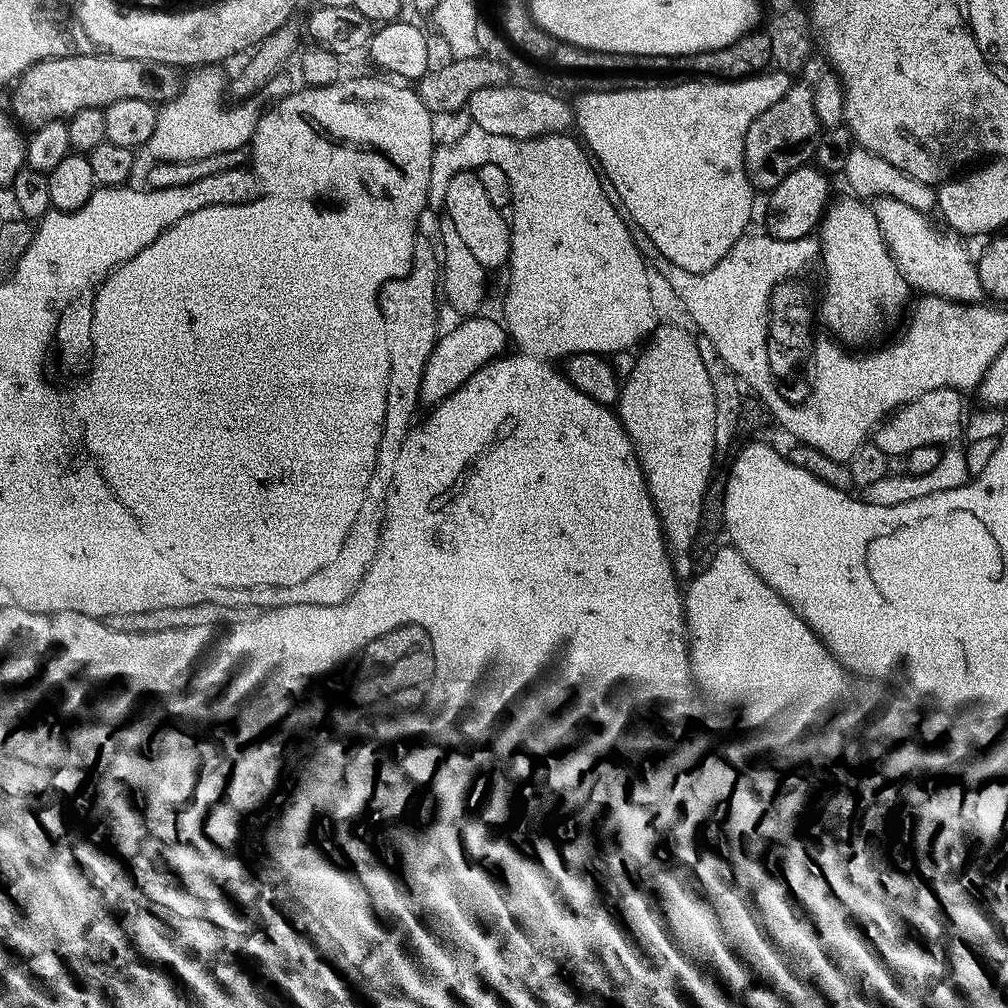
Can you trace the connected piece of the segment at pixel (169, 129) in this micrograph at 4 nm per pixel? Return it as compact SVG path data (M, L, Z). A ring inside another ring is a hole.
M212 66L193 71L184 89L181 87L172 101L159 105L154 134L146 145L156 160L194 162L194 158L210 158L210 154L241 150L251 141L260 122L261 109L256 109L252 102L243 103L242 108L224 108L226 76L215 71L218 70Z

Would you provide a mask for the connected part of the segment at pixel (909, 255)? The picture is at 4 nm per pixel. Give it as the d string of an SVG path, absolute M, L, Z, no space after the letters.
M881 196L875 204L880 233L896 264L896 271L904 276L909 289L916 291L917 288L920 294L940 296L943 300L954 300L957 304L974 304L985 299L986 293L976 269L977 261L968 253L964 245L967 243L959 235L943 227L935 228L929 213L914 210L894 197Z

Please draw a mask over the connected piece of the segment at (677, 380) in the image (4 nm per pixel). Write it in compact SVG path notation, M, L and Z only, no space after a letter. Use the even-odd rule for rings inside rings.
M657 327L656 331L647 337L639 352L640 357L637 358L636 365L628 372L628 381L624 380L619 389L618 415L625 434L632 439L632 448L636 451L640 468L648 480L648 492L656 503L656 512L659 513L660 523L664 526L664 537L668 541L677 577L688 578L694 572L692 543L700 532L704 495L707 494L708 483L712 480L712 459L718 456L714 438L714 389L709 375L706 374L702 357L698 354L695 339L688 337L680 328Z

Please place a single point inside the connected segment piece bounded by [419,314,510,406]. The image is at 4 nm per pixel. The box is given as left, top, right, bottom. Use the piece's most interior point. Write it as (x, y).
(457, 355)

